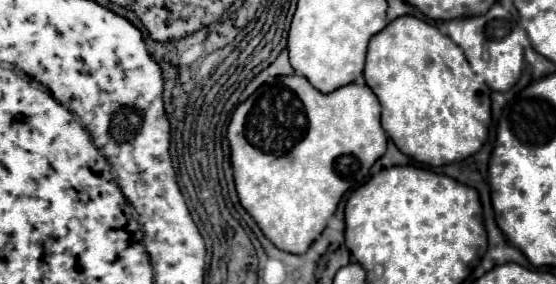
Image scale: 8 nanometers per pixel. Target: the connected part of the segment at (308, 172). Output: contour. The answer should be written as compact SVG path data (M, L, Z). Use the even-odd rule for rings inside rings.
M299 74L279 76L275 82L263 84L253 96L237 106L227 128L237 194L241 206L279 250L305 254L325 230L343 194L365 182L369 168L387 148L387 134L381 128L379 118L379 100L365 84L353 82L331 94L321 94Z

